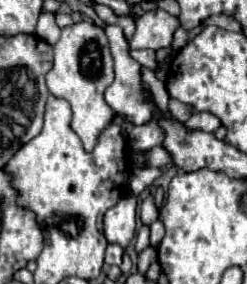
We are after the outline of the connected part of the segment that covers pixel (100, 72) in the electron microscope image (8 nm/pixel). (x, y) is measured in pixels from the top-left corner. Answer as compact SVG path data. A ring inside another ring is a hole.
M74 23L62 29L60 41L54 45L54 67L46 73L46 85L54 97L62 97L72 105L70 127L82 139L84 149L90 151L106 125L114 123L114 109L106 105L104 91L114 81L114 61L108 49L108 39L102 27L94 23Z

